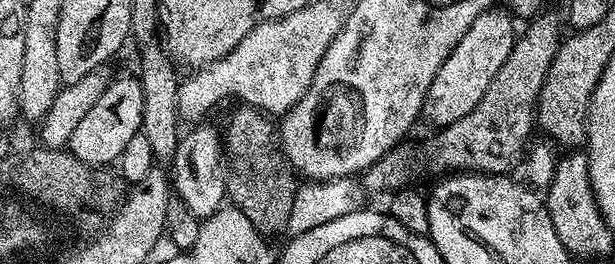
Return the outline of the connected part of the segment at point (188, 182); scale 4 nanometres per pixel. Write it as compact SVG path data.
M195 124L191 128L194 130L179 140L172 164L173 192L187 205L188 211L199 219L211 217L215 211L223 208L227 200L224 137L219 126L217 129L214 125L206 124Z

